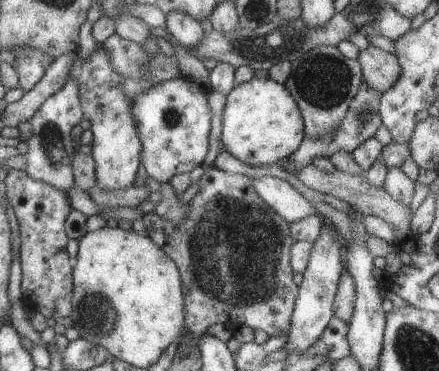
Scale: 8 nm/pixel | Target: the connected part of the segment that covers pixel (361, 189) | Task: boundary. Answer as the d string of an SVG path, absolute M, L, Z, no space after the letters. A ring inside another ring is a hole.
M312 164L293 170L293 175L305 186L317 192L345 200L348 205L356 209L361 215L371 215L386 220L391 226L394 226L398 230L398 243L403 239L402 230L408 231L411 216L408 207L409 204L402 205L401 202L396 201L391 195L388 195L383 187L376 187L369 184L369 181L363 174L352 175L337 170L332 173L324 173L317 170Z

